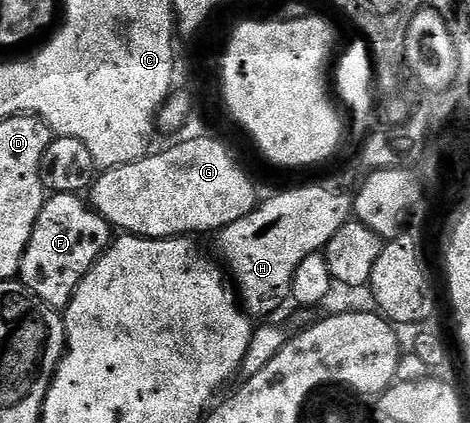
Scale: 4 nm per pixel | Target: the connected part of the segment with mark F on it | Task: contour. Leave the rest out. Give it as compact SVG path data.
M51 194L42 204L32 237L22 258L20 282L27 292L49 307L64 309L72 301L80 281L110 247L112 228L81 194Z

